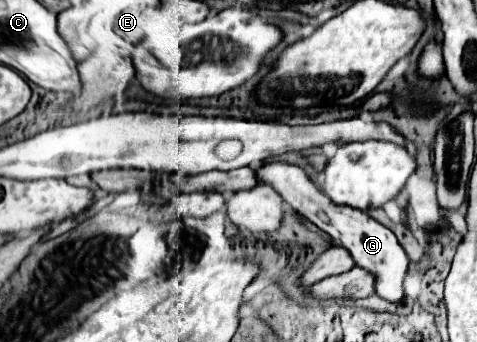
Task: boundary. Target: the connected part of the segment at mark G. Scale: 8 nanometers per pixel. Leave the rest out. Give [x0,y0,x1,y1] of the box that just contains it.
[254,163,408,301]

